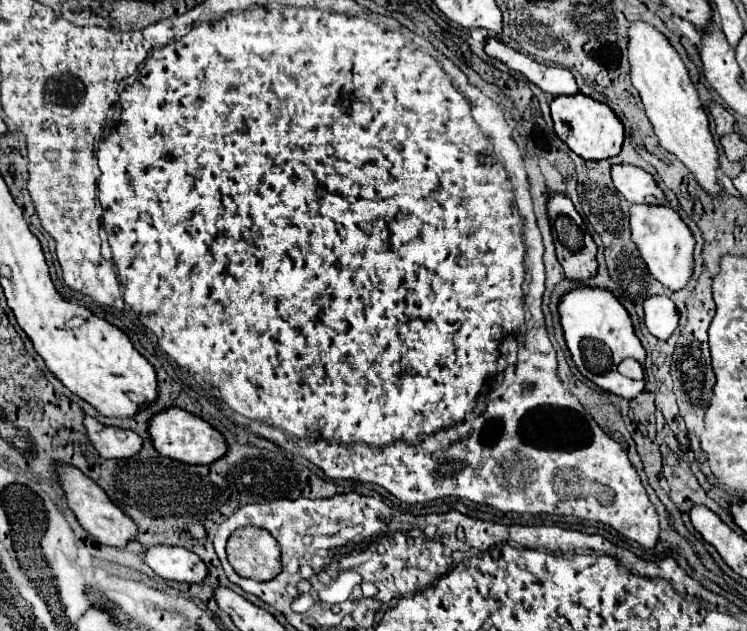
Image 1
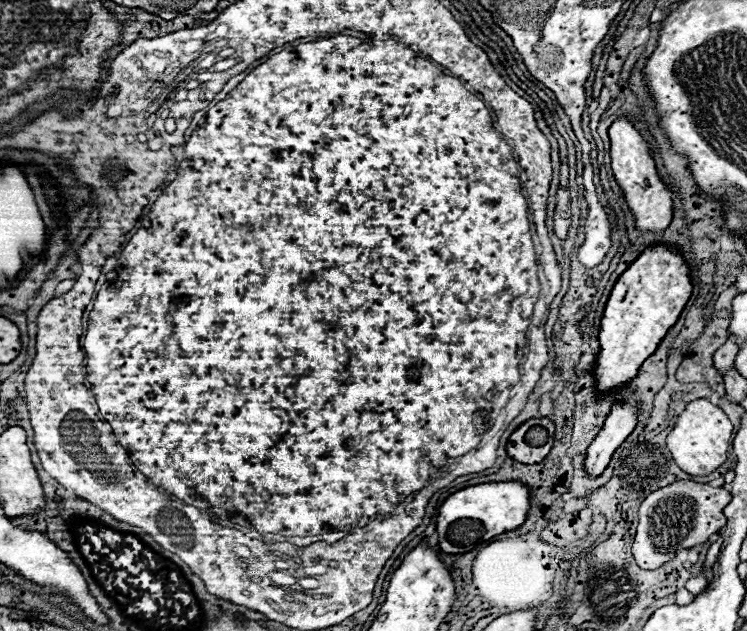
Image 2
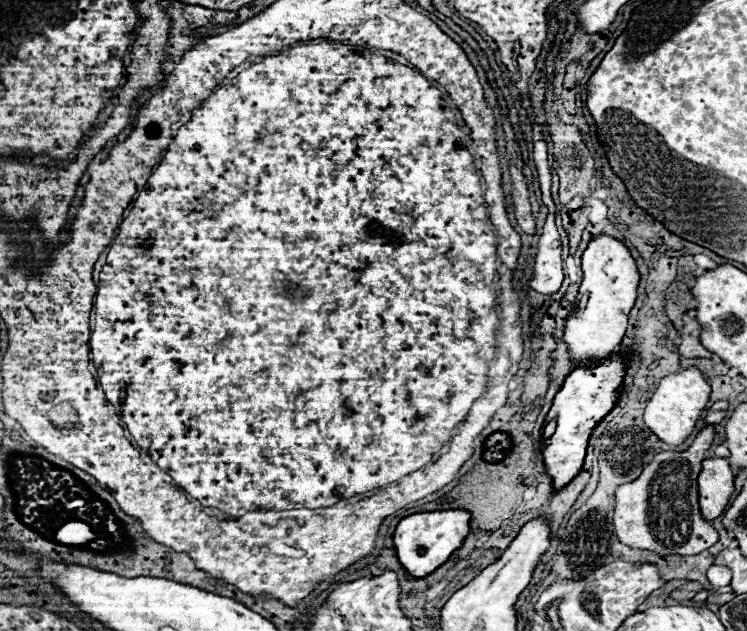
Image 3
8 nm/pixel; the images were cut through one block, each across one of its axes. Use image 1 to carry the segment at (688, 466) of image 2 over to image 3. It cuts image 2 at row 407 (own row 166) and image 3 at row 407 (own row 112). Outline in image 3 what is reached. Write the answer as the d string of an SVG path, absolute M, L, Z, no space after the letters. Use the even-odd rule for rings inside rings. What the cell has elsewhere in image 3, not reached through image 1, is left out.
M688 368L688 370L680 370L678 374L670 374L658 384L654 396L648 400L644 410L644 422L662 442L670 446L678 446L694 432L696 422L702 418L706 410L708 396L710 396L710 384L700 374L700 370Z

